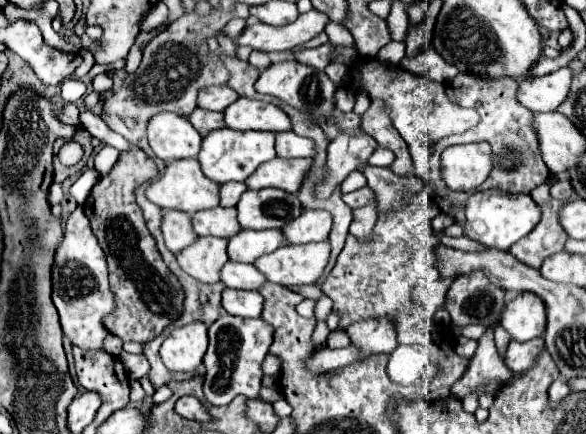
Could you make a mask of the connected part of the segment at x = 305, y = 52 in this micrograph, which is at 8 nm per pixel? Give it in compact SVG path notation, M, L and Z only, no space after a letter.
M326 43L326 45L314 47L314 49L302 49L302 51L294 53L294 59L324 71L334 61L334 47L330 43Z

